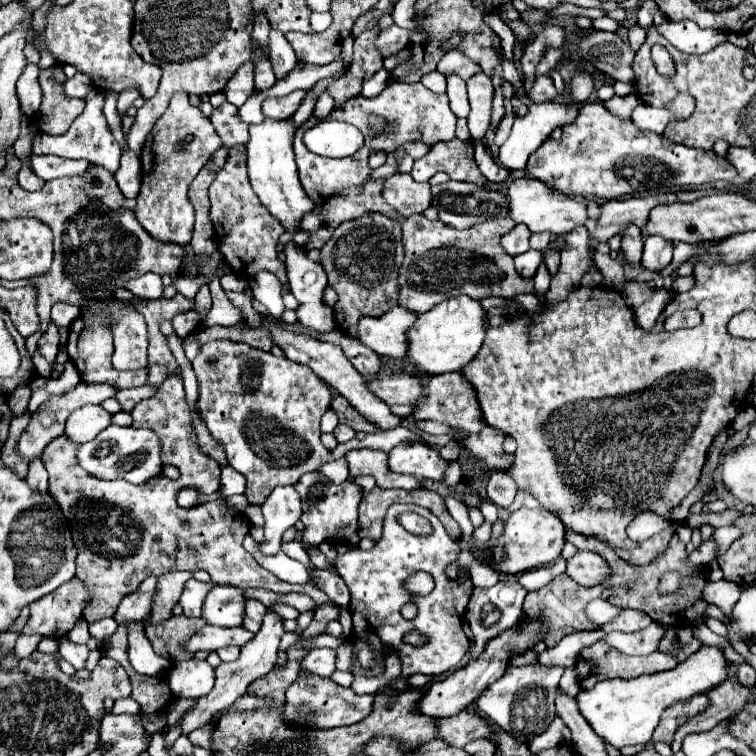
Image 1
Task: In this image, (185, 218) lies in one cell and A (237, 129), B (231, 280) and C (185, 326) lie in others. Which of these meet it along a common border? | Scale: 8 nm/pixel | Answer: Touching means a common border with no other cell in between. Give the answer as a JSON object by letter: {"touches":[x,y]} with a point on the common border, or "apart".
{"A":{"touches":[215,131]},"B":"apart","C":"apart"}

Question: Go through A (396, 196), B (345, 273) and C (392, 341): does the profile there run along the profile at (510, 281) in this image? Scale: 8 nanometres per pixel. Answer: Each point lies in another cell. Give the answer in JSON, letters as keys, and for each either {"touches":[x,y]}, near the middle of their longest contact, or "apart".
{"A":{"touches":[413,214]},"B":{"touches":[401,262]},"C":{"touches":[407,309]}}

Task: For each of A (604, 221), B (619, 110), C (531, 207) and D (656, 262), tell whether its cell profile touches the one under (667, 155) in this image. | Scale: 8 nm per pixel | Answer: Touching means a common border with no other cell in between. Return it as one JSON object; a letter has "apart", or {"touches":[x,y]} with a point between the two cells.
{"A":{"touches":[667,191]},"B":{"touches":[614,115]},"C":{"touches":[547,186]},"D":"apart"}

